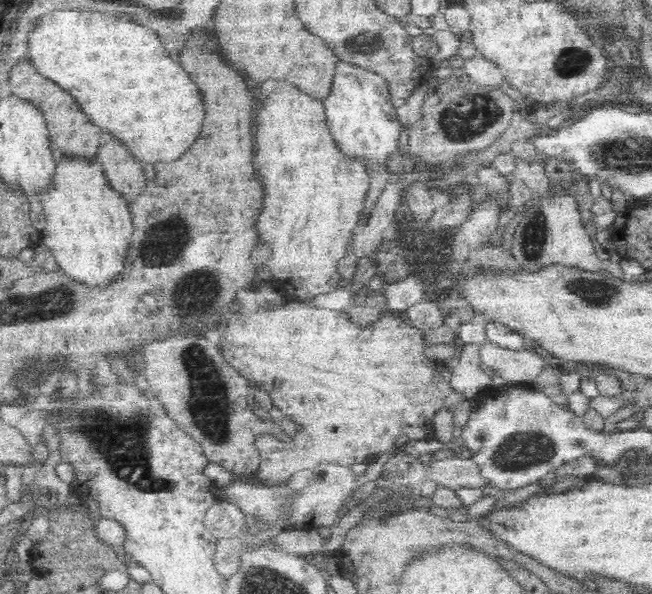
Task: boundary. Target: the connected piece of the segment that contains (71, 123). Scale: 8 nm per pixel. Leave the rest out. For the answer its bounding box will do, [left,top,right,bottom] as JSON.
[10,60,102,158]

